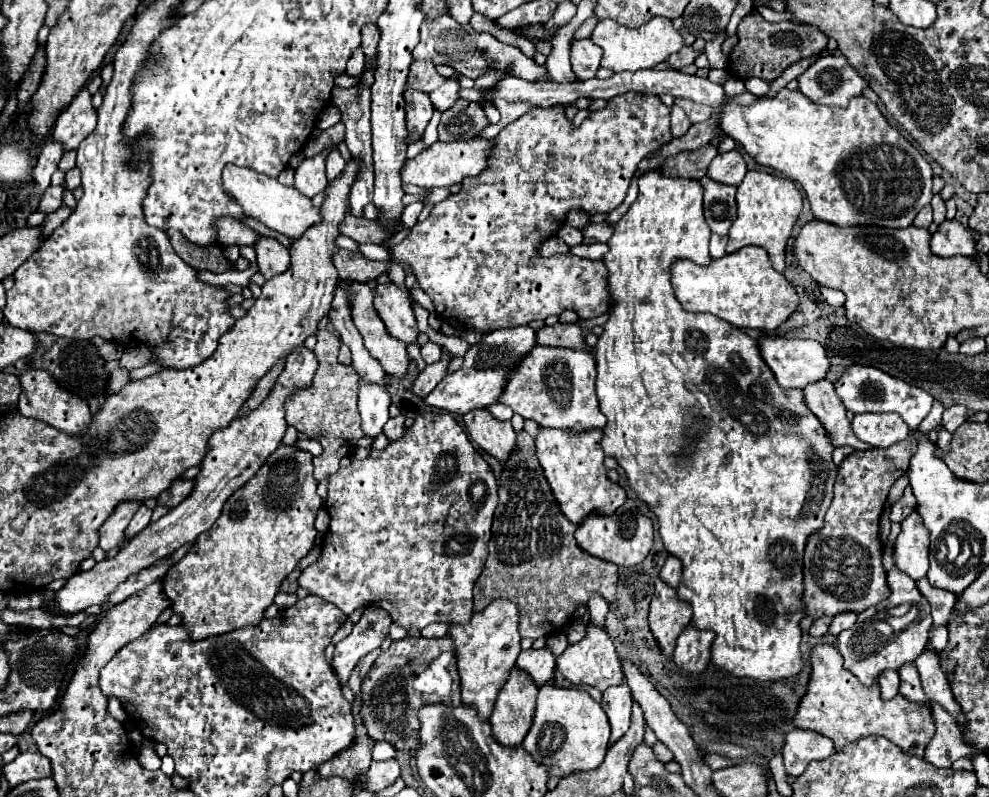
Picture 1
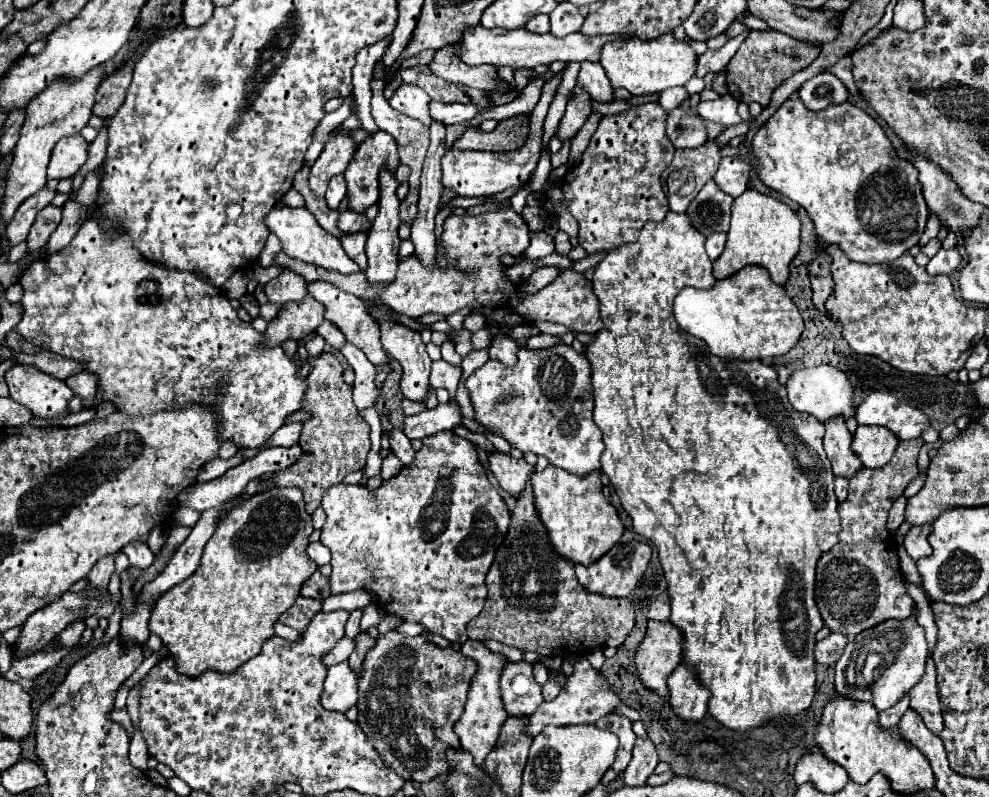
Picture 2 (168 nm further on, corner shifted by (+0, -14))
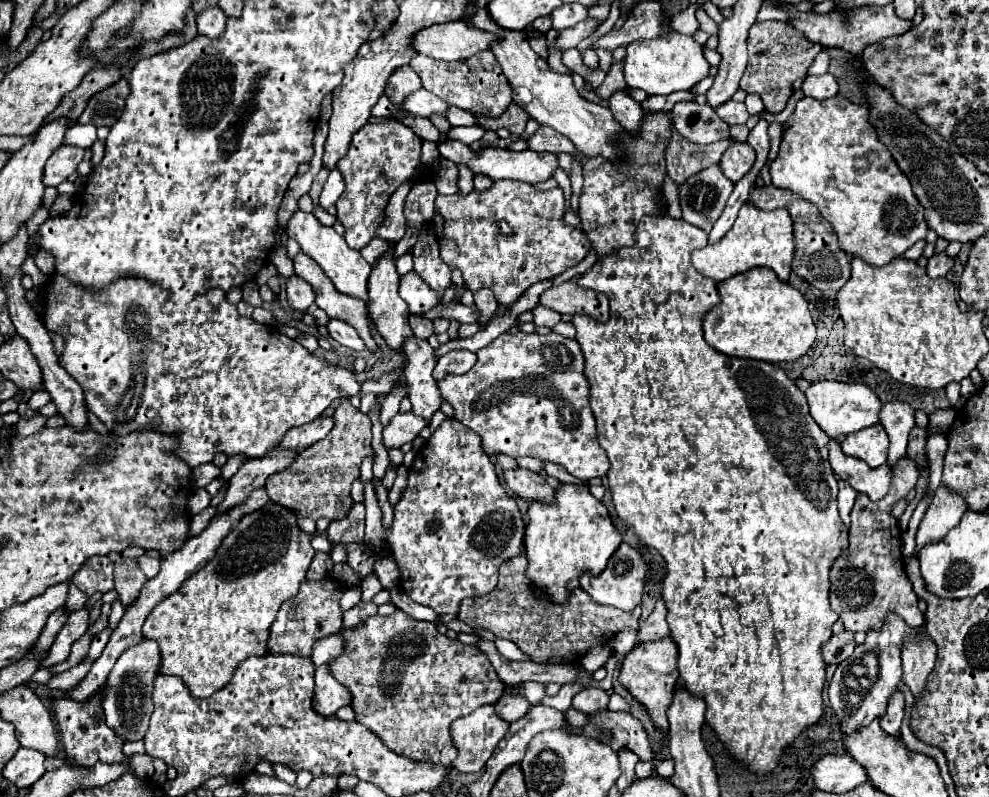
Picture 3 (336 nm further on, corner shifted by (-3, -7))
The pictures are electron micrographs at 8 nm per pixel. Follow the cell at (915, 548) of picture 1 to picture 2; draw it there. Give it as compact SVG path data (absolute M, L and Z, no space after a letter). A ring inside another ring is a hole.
M927 523L922 526L912 527L905 535L905 551L907 555L917 561L921 557L927 557L931 555L931 545L927 541L927 535L931 533L931 524Z

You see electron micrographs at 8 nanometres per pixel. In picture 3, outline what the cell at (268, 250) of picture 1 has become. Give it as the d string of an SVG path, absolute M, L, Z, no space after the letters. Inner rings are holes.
M292 276L286 282L286 298L292 310L296 312L306 312L308 306L314 302L312 296L312 286L306 280L300 280L298 276Z

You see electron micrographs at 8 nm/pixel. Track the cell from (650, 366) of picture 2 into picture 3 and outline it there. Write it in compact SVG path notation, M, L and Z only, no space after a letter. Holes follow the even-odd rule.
M644 216L636 228L636 234L634 234L634 246L630 248L620 248L612 254L606 254L598 260L600 268L590 268L588 272L584 272L578 280L578 286L582 288L592 288L596 292L602 292L608 296L610 300L610 320L606 320L604 324L596 322L592 316L586 316L586 314L574 314L572 316L572 324L576 328L576 342L580 344L582 348L582 354L584 354L584 360L586 360L586 370L584 370L584 376L590 384L590 406L592 406L592 412L596 416L596 426L598 426L598 442L600 446L604 448L608 460L610 460L610 470L606 474L608 478L608 486L610 486L610 492L612 492L612 502L614 502L614 508L616 508L616 516L620 520L624 520L628 526L634 528L636 536L640 538L640 542L648 548L654 548L658 550L658 554L664 558L666 566L668 566L668 572L666 572L666 578L664 578L664 586L662 586L662 600L666 602L666 622L670 626L670 638L676 642L678 646L678 670L680 670L680 680L684 684L684 688L692 694L692 696L700 696L704 702L706 702L706 724L714 730L714 734L718 736L718 740L724 744L726 752L740 764L744 764L744 768L748 768L748 772L752 772L756 778L768 778L774 774L774 768L780 764L780 758L784 754L784 750L796 740L796 736L800 736L806 728L814 726L820 722L822 718L822 688L824 688L824 682L826 682L826 662L822 658L822 646L830 640L832 636L832 626L834 622L838 620L838 612L834 612L830 608L830 568L834 564L834 560L844 552L844 548L848 546L848 532L844 530L844 524L838 516L838 506L836 506L836 494L838 494L838 480L830 468L830 462L828 462L828 442L830 438L822 432L822 428L812 420L810 412L808 412L808 402L806 402L806 396L804 392L800 392L794 384L790 384L792 380L786 376L786 372L774 364L768 364L768 362L762 362L762 360L740 360L740 358L730 358L730 356L724 356L720 352L716 352L706 340L704 340L704 330L702 330L702 318L706 312L710 312L714 306L720 304L720 296L718 296L718 290L716 290L716 282L712 278L704 278L702 274L698 274L694 268L692 268L692 262L690 262L690 256L692 256L692 250L694 248L704 248L708 244L708 232L684 222L684 220L674 220L670 216ZM770 384L776 384L776 386L770 386ZM770 388L774 390L774 394L778 392L784 392L784 406L774 406L772 402L772 396L770 396ZM760 414L766 414L766 416L760 416ZM764 426L770 426L768 432L762 432ZM792 476L798 480L794 482Z

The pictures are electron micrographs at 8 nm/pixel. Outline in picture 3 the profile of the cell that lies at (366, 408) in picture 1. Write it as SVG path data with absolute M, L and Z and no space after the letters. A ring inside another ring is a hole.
M332 318L332 320L328 320L326 326L328 326L330 336L332 336L336 342L340 342L342 346L348 346L348 348L352 348L352 350L364 350L364 348L366 348L364 342L362 342L362 338L358 336L358 332L356 332L350 324Z

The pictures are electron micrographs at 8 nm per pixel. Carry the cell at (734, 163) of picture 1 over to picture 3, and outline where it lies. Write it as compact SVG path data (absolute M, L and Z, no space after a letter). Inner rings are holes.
M732 142L728 146L728 150L724 152L722 160L720 160L720 168L724 172L726 178L730 178L732 182L740 180L744 174L748 174L748 170L752 168L756 160L756 152L750 144L740 144L740 142Z

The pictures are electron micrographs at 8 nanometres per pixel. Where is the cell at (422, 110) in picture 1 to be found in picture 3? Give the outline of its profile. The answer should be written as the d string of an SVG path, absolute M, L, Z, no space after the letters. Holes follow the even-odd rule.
M404 64L400 68L396 68L396 72L388 78L386 86L384 86L384 94L390 98L392 104L402 106L404 96L408 96L408 92L416 92L420 90L420 78L418 74L410 68L410 64Z

